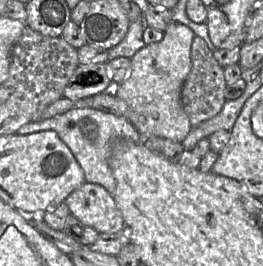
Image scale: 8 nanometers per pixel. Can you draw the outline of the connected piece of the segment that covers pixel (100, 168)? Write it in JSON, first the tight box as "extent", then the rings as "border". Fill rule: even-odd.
{"extent":[17,108,141,195],"border":[[[76,108],[45,120],[27,123],[20,127],[17,134],[26,135],[39,131],[55,131],[69,147],[83,169],[85,181],[103,186],[112,195],[116,189],[110,157],[113,144],[118,140],[141,144],[141,137],[136,128],[125,118],[94,108]]]}

